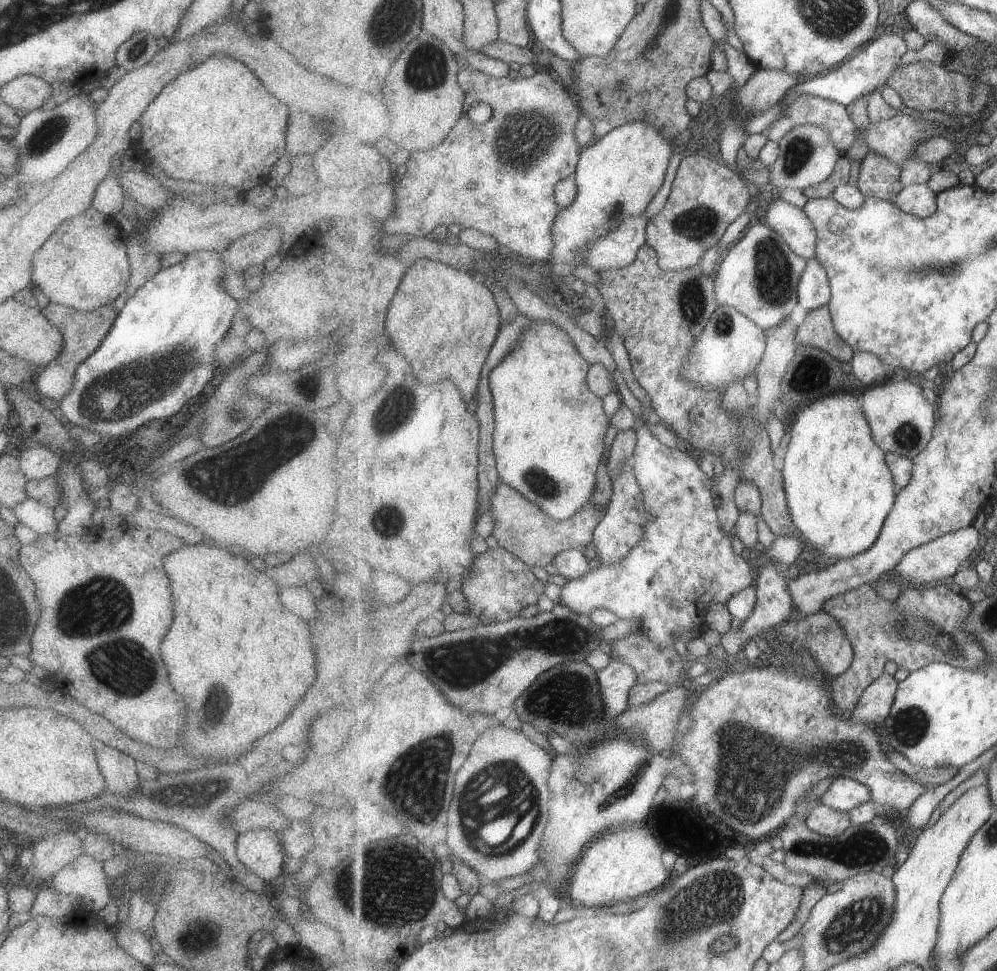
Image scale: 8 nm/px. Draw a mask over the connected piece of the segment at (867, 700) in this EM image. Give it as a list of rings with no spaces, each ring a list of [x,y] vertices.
[[[885,671],[883,676],[879,676],[865,690],[859,704],[852,711],[853,722],[872,722],[881,726],[893,707],[899,683],[889,672]]]

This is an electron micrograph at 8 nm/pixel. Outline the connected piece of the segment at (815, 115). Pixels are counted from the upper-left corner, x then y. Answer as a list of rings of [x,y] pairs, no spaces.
[[[791,94],[789,98],[785,98],[785,116],[779,116],[777,122],[773,122],[773,128],[767,130],[766,134],[770,141],[780,141],[785,138],[785,134],[789,134],[793,128],[797,126],[805,126],[805,124],[815,123],[825,127],[835,139],[837,148],[840,148],[841,154],[851,148],[857,140],[857,126],[855,122],[849,118],[849,112],[844,104],[833,102],[819,96],[811,96],[811,94]]]

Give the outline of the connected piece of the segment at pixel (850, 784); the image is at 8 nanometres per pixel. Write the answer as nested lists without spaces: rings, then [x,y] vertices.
[[[846,777],[835,779],[827,791],[820,796],[822,805],[847,813],[861,804],[870,802],[871,798],[872,793],[867,784]]]

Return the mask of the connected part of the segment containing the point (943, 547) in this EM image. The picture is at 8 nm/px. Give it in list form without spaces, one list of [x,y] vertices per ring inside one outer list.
[[[973,526],[941,536],[931,543],[926,543],[912,552],[909,552],[904,560],[891,572],[898,575],[902,584],[909,583],[911,586],[923,587],[928,582],[943,580],[957,575],[961,569],[961,564],[965,560],[971,559],[977,552],[979,540],[981,540],[981,530]]]

